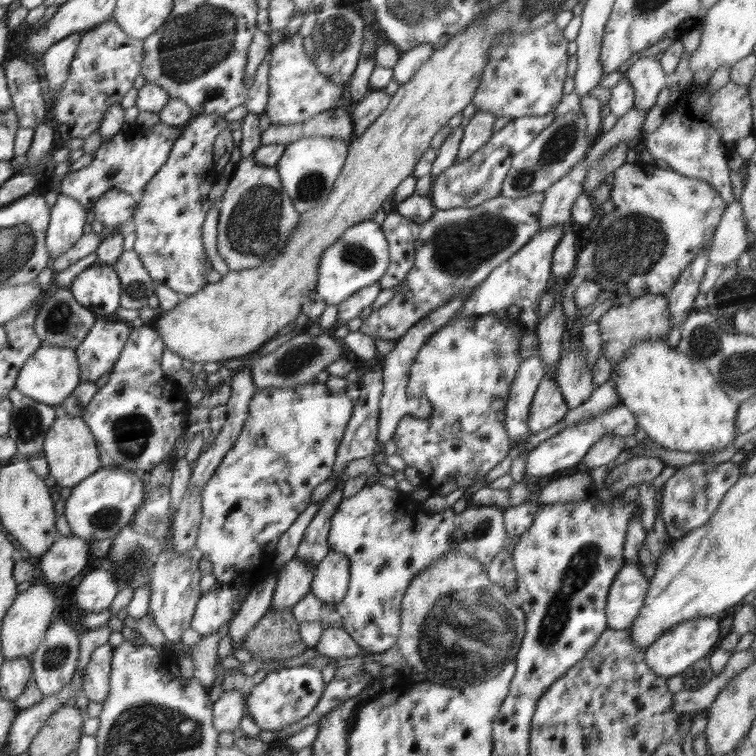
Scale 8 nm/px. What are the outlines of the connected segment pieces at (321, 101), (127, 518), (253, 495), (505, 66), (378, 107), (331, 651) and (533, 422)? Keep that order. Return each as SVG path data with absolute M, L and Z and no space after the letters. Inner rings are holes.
M294 35L290 36L288 40L280 42L277 46L272 48L270 52L269 63L269 99L265 108L265 113L270 122L274 126L286 126L287 124L298 124L304 122L321 112L326 112L329 108L334 108L338 104L338 100L344 92L344 86L335 84L326 75L320 74L318 72L314 56L308 54L302 46L304 38L302 36Z
M102 467L102 470L73 486L70 496L65 500L64 510L64 518L72 535L92 541L116 537L129 525L143 503L145 492L141 476L142 471Z
M318 379L314 383L304 384L304 386L296 387L294 389L260 389L256 392L256 395L252 397L250 405L248 406L248 417L244 422L244 427L238 435L237 440L234 442L234 446L228 450L228 453L224 456L220 466L215 470L215 473L208 484L201 490L201 522L199 525L197 541L195 542L194 549L203 553L210 562L212 562L213 574L216 578L216 583L211 587L208 592L202 593L200 600L197 602L192 620L191 627L198 631L200 635L206 636L217 632L221 626L224 626L227 622L230 622L236 613L239 612L241 604L243 602L241 597L242 590L254 590L258 583L262 582L267 570L270 569L272 559L274 559L276 544L290 526L298 519L305 508L312 503L312 490L326 482L333 476L334 461L336 461L336 452L338 451L340 442L343 440L343 434L354 414L353 410L354 401L348 398L346 394L338 394L328 390L323 379Z
M555 21L538 27L532 34L502 32L490 48L481 81L471 100L476 113L491 112L496 118L544 116L562 100L562 86L568 66L568 40Z
M376 89L356 102L352 112L353 132L362 134L386 110L391 96L384 89Z
M328 626L322 631L320 640L314 648L320 655L330 659L352 658L366 652L344 629Z
M544 378L540 382L532 406L530 406L530 415L527 421L529 430L537 433L558 422L562 422L566 418L566 414L570 412L561 388L553 378Z

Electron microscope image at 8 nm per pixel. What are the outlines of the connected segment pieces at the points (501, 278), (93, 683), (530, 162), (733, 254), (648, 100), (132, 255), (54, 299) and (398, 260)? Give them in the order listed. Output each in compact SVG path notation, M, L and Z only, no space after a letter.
M555 224L539 230L516 254L492 270L485 280L474 289L471 297L464 303L459 315L454 319L492 313L494 310L506 309L512 304L516 304L521 310L518 318L520 327L526 333L536 332L539 323L538 296L547 291L554 247L562 236L565 226Z
M98 646L91 654L90 662L83 670L82 691L88 700L103 703L110 690L110 673L113 646Z
M582 113L558 116L550 126L535 136L530 146L521 150L511 158L511 167L501 189L506 198L524 198L534 192L545 192L570 172L590 149L590 141L586 135L586 117Z
M738 200L727 204L709 244L708 265L727 266L737 262L752 246L747 222Z
M652 56L640 58L625 73L625 78L630 81L635 92L633 108L649 112L656 104L658 94L666 88L667 75L660 66L660 61Z
M134 250L123 251L113 264L122 283L122 308L139 310L148 307L148 298L155 293L156 282L149 275L139 254Z
M71 287L53 289L45 293L37 310L37 318L34 323L34 332L40 338L44 346L59 346L75 349L88 334L90 327L98 316L76 302Z
M397 211L387 213L381 225L389 252L389 265L379 278L381 290L392 289L404 280L414 264L415 240L421 225L400 216Z

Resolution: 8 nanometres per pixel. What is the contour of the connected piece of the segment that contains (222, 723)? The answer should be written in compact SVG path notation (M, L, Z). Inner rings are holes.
M243 690L225 691L222 697L213 703L213 725L220 733L232 732L239 726L244 715L245 699Z

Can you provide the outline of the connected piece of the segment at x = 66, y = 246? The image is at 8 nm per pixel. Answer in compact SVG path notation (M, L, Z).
M59 193L45 236L45 245L52 258L60 258L84 236L86 213L76 198Z

